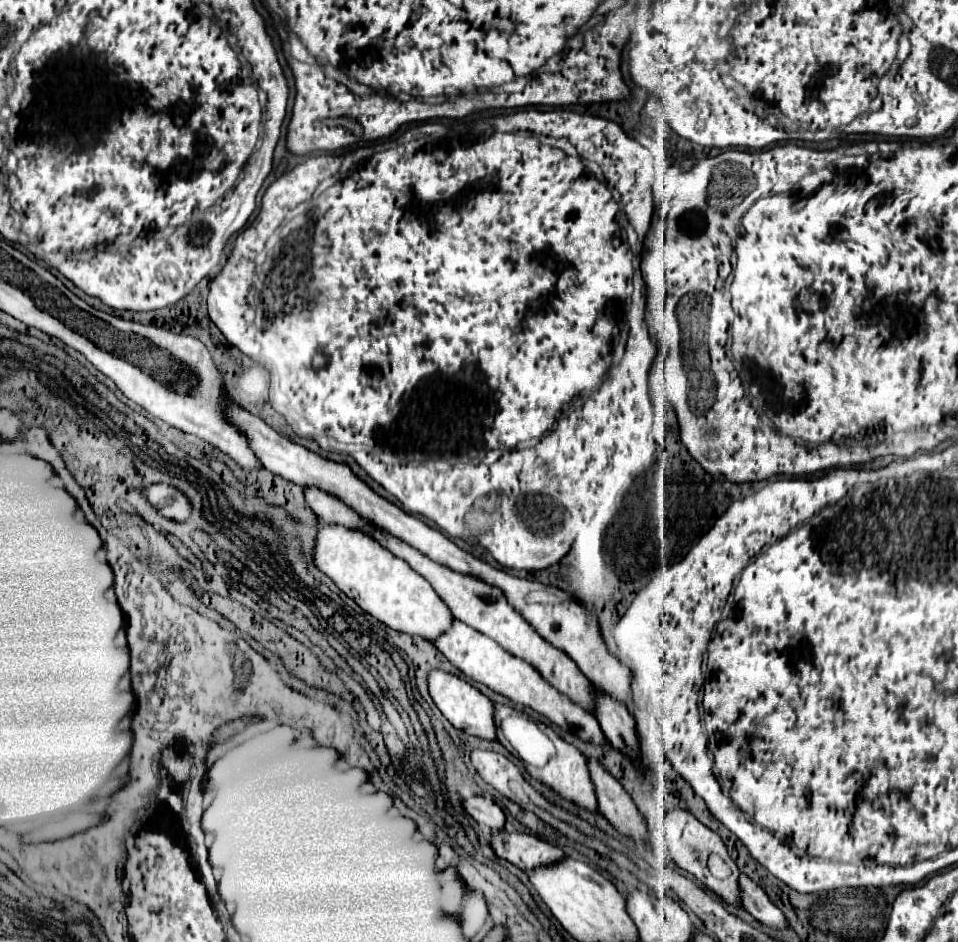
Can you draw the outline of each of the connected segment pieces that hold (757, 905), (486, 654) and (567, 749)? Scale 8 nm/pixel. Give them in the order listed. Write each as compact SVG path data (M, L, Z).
M739 874L739 898L741 898L741 906L755 916L759 922L763 924L771 924L771 926L785 926L785 916L783 912L767 898L767 894L763 892L763 888L759 884L755 884L747 874Z
M453 620L451 628L445 630L445 634L437 636L431 642L435 644L435 648L439 652L443 652L447 656L447 660L455 668L459 668L471 680L481 682L481 684L489 686L493 692L499 692L519 704L533 708L535 712L543 714L551 722L559 724L561 728L571 728L575 732L581 732L581 736L585 736L585 740L589 740L589 742L605 742L605 736L601 734L601 728L597 726L597 720L593 718L593 714L583 710L577 702L573 702L569 696L565 696L555 686L551 686L545 678L541 678L541 672L535 666L509 654L505 648L501 648L489 636L477 632L475 628L471 628L459 620Z
M533 720L533 722L539 726L539 730L543 730L543 732L551 738L551 742L555 744L555 750L557 750L557 752L555 752L553 758L549 758L549 762L547 762L543 768L531 766L531 768L527 768L527 772L529 772L533 778L537 778L539 782L545 782L545 784L551 786L553 790L557 790L563 798L573 800L575 804L579 804L579 806L583 806L583 808L587 808L587 810L597 810L597 798L595 798L593 786L591 786L591 782L589 782L589 772L585 772L585 756L583 756L575 746L567 744L559 734L555 734L551 726L547 726L547 724L543 724L543 722L537 722L537 720Z

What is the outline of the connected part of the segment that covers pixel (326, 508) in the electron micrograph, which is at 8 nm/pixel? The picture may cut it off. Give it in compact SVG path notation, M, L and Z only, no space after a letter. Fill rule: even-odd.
M305 488L305 500L309 508L325 522L329 524L341 524L351 530L365 530L371 526L369 520L361 518L357 512L353 512L349 506L341 504L339 498L333 498L331 494L317 490L317 488Z

